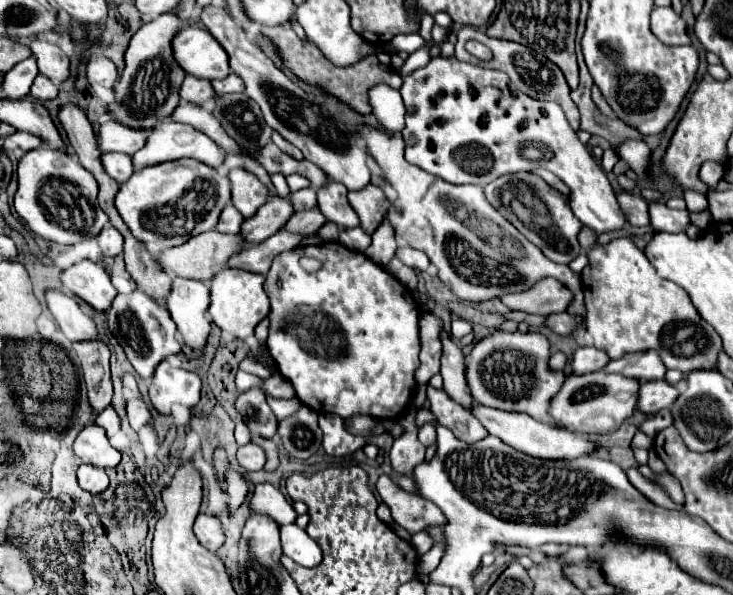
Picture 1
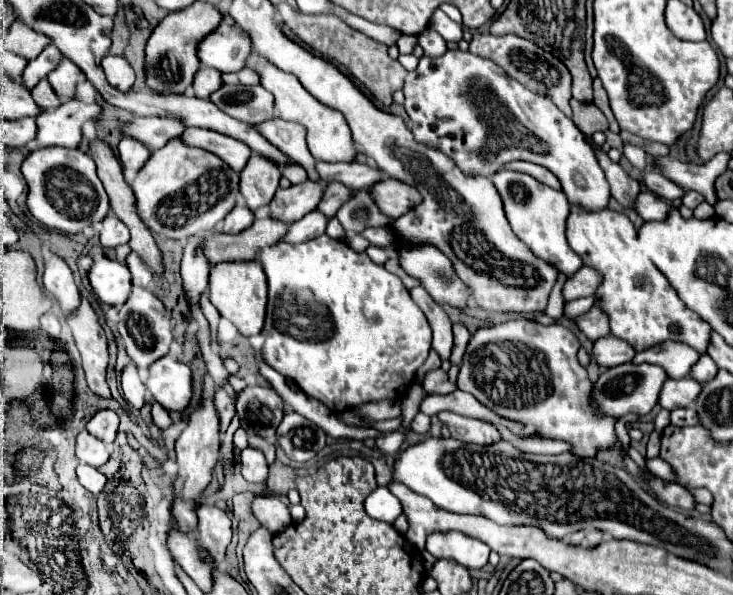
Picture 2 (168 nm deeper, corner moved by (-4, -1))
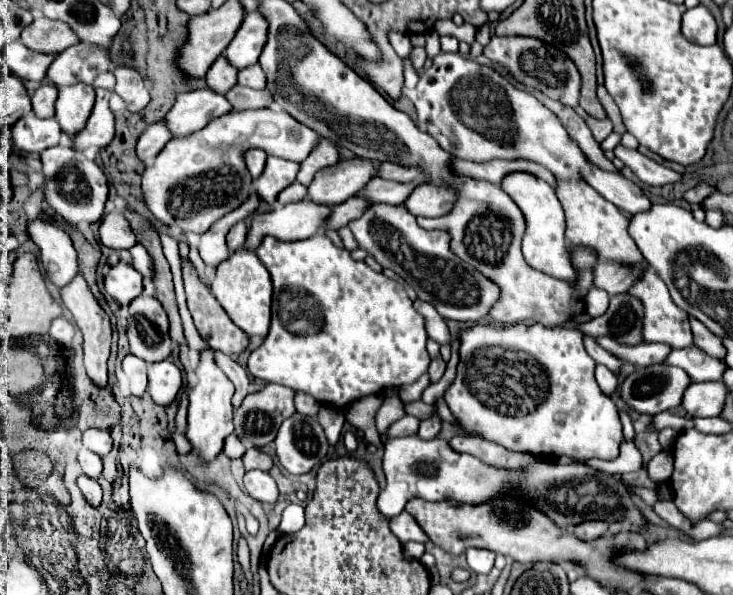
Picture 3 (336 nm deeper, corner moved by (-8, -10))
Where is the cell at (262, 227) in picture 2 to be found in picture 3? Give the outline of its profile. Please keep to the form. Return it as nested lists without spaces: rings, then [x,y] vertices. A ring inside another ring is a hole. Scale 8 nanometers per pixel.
[[[297,201],[275,207],[269,213],[255,215],[243,249],[255,251],[263,237],[271,235],[279,241],[301,241],[317,233],[329,215],[329,207],[315,207],[311,201]]]

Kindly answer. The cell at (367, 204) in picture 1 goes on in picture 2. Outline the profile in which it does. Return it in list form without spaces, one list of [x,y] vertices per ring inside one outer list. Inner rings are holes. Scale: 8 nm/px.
[[[387,178],[375,184],[371,188],[371,196],[375,198],[381,212],[391,218],[403,216],[407,210],[421,202],[421,194],[419,190],[415,190],[415,186],[407,186],[405,182],[399,182],[395,178]]]

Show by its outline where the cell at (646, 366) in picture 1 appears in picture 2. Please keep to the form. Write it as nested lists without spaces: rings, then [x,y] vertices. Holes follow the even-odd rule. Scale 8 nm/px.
[[[661,342],[661,346],[653,346],[649,350],[643,350],[635,356],[635,364],[649,362],[663,366],[669,374],[669,378],[685,378],[689,376],[691,368],[699,360],[699,352],[683,342]]]

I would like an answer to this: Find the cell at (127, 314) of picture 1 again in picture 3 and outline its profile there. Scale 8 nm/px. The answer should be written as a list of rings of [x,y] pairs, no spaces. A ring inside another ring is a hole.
[[[139,295],[137,299],[131,301],[129,305],[129,331],[127,331],[127,339],[131,345],[131,353],[139,359],[143,359],[145,363],[159,363],[163,359],[169,359],[171,355],[171,337],[169,337],[169,323],[167,323],[167,315],[161,307],[161,303],[155,297],[147,297],[147,295]]]

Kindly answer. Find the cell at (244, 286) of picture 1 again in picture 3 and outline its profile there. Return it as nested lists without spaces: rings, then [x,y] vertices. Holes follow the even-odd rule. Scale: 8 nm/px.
[[[235,251],[223,265],[217,267],[217,275],[211,283],[211,293],[219,305],[227,311],[229,319],[245,331],[247,337],[265,337],[269,331],[269,311],[271,311],[273,286],[269,271],[259,263],[253,251]]]

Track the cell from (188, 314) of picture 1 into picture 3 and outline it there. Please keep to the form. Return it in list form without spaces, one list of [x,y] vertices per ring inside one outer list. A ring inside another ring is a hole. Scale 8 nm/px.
[[[251,195],[247,199],[247,203],[243,203],[241,207],[237,207],[235,211],[231,211],[229,215],[225,215],[223,219],[219,219],[209,231],[205,231],[201,235],[201,241],[199,241],[199,255],[201,259],[207,263],[207,265],[217,265],[217,263],[223,263],[227,257],[229,257],[229,251],[227,251],[227,243],[225,243],[225,235],[227,231],[237,223],[237,221],[243,221],[245,217],[249,217],[259,205],[259,199],[255,195]]]

